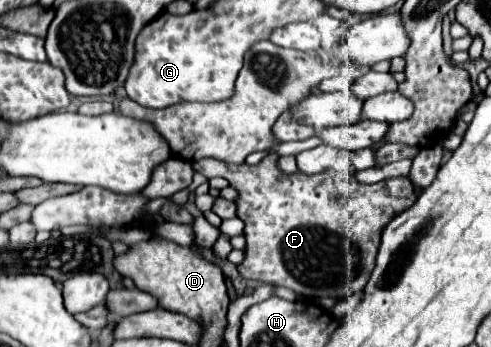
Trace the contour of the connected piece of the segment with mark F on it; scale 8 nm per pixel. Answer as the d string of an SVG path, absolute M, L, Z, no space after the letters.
M266 155L258 165L230 165L218 159L202 159L192 161L194 169L200 171L206 179L210 175L220 175L230 181L230 187L238 191L236 215L244 221L244 261L238 265L238 271L244 279L256 279L262 283L270 283L276 287L288 287L304 297L348 297L356 291L362 291L370 279L374 269L380 231L390 219L404 209L408 209L414 201L414 187L408 177L384 179L374 185L358 183L354 175L338 173L338 171L322 171L316 175L292 173L284 175L276 167L276 155Z

